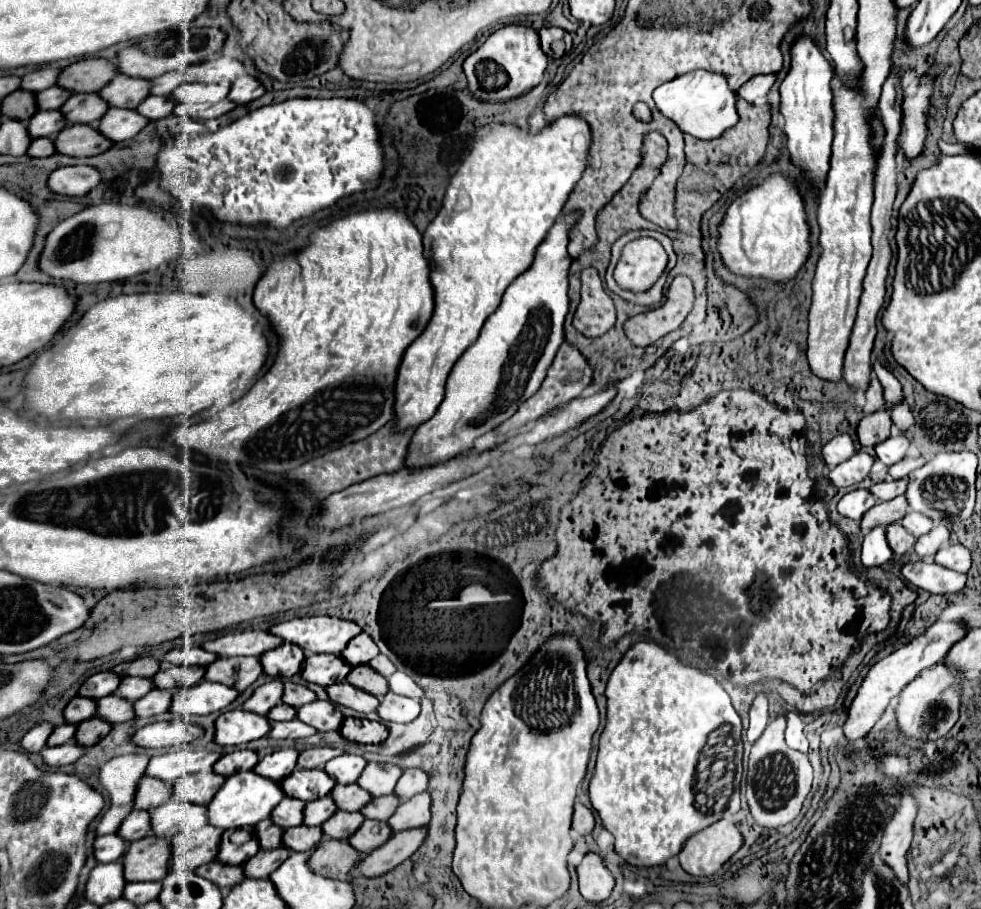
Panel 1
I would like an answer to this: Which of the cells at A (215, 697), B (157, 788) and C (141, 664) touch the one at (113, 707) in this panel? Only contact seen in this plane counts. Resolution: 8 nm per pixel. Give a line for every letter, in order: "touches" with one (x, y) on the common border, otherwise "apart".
A: apart
B: apart
C: apart

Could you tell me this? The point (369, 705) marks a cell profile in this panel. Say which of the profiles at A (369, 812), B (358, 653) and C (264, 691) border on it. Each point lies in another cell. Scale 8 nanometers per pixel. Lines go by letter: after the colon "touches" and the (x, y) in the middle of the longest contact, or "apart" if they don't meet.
A: apart
B: apart
C: apart

